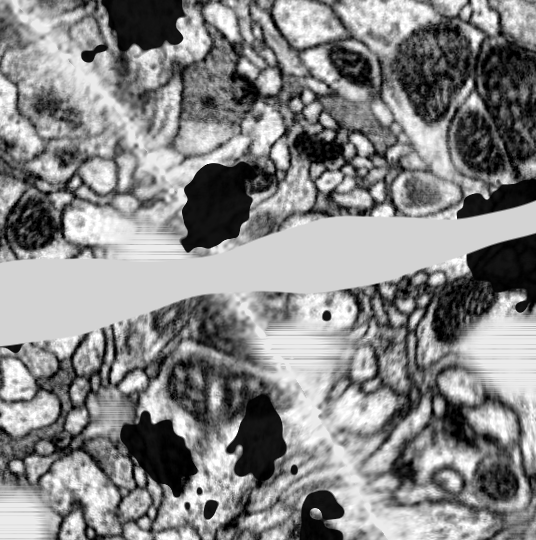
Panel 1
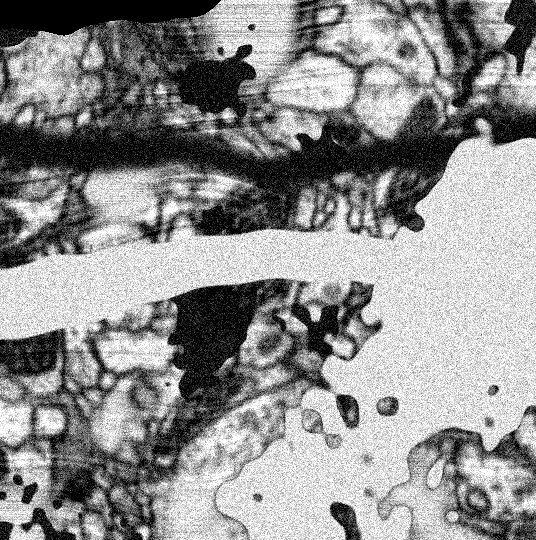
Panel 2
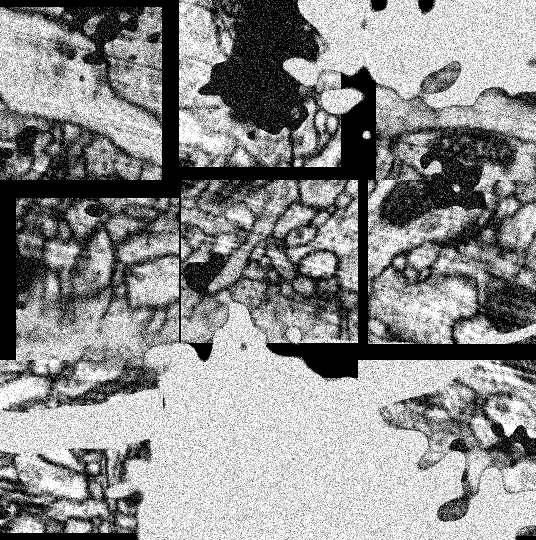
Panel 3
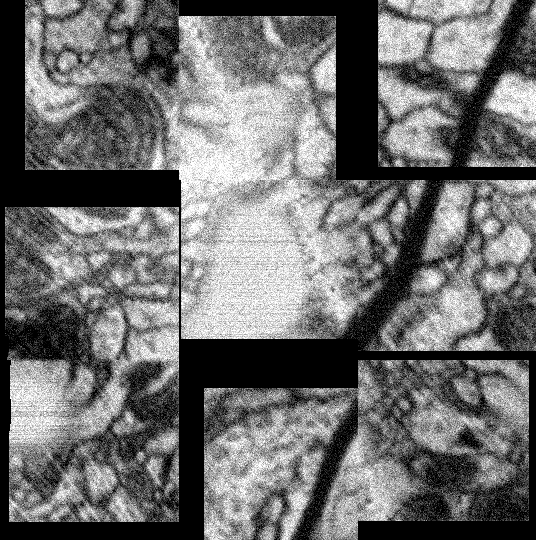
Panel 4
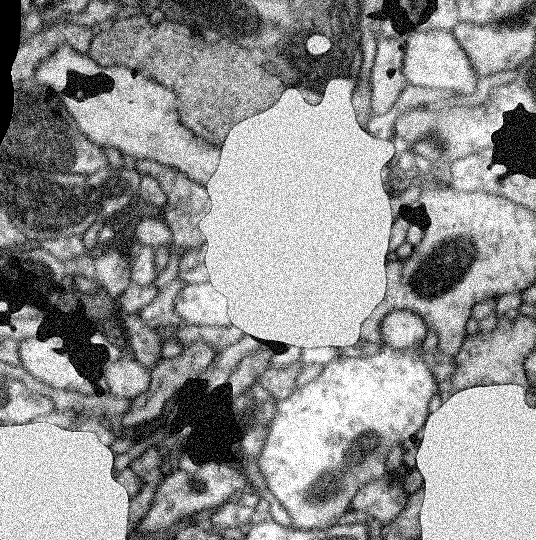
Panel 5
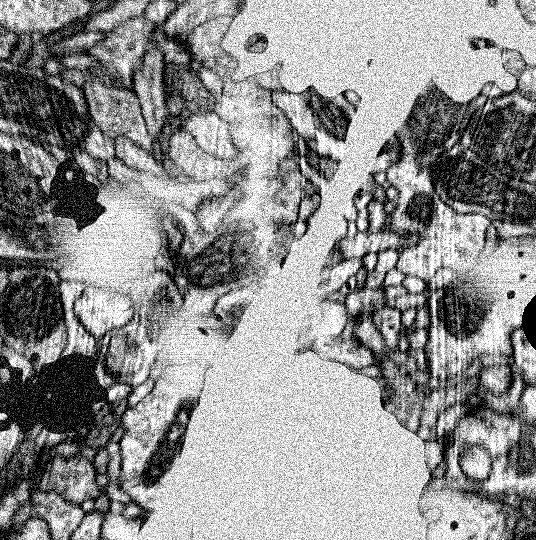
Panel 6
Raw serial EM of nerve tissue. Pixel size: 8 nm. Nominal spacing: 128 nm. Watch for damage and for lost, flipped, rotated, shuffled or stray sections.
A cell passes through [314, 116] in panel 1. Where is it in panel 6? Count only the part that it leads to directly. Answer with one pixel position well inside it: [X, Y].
[284, 209]

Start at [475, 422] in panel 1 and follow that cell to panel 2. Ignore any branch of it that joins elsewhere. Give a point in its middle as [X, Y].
[528, 431]

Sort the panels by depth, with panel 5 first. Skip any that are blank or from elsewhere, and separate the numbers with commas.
5, 3, 4, 2, 6, 1

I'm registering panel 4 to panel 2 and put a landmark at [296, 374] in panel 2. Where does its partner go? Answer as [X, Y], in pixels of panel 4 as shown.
[347, 393]

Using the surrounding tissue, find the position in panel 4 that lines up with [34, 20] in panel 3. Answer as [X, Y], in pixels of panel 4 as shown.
[102, 97]

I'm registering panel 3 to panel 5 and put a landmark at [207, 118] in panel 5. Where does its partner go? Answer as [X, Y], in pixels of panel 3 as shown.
[136, 81]

